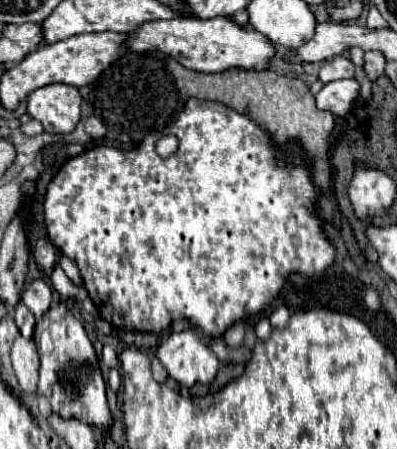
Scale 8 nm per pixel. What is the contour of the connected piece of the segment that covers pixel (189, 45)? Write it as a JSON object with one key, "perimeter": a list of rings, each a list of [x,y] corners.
{"perimeter":[[[178,17],[170,21],[144,23],[128,41],[130,51],[162,51],[172,55],[180,65],[200,73],[220,73],[232,67],[246,71],[270,69],[270,59],[276,55],[274,45],[254,29],[242,29],[228,17],[214,17],[208,21],[196,17]]]}

